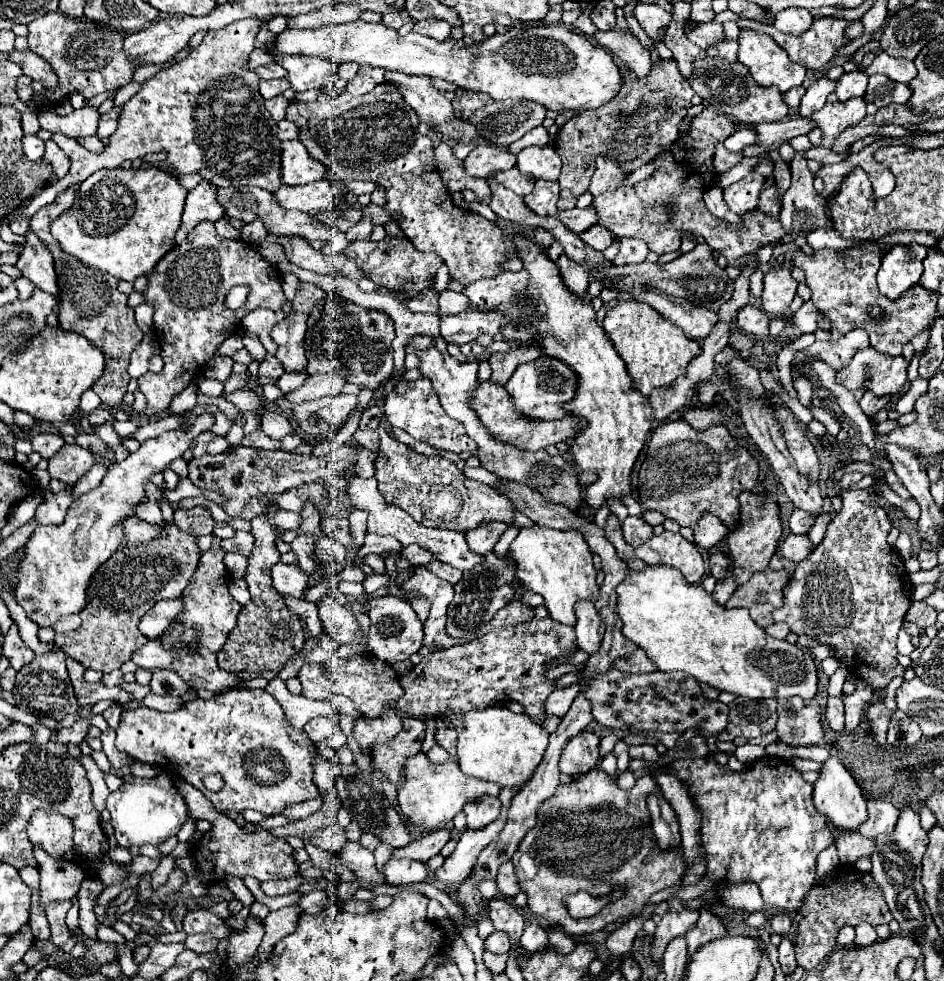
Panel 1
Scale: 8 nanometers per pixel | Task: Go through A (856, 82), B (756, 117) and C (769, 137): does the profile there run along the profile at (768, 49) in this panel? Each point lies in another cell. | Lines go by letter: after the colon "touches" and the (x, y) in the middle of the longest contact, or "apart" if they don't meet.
A: apart
B: touches (755, 80)
C: apart

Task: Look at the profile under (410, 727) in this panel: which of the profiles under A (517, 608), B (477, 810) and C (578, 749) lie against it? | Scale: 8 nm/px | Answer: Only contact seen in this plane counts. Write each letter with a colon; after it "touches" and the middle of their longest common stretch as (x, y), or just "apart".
A: apart
B: apart
C: apart

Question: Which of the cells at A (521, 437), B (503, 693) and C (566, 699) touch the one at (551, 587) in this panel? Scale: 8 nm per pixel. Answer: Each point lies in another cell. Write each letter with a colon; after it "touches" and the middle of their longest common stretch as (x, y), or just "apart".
A: apart
B: touches (560, 622)
C: apart

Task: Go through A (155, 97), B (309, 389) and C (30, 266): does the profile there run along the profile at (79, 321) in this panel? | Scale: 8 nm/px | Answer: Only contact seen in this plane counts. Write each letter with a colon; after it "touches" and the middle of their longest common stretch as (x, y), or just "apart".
A: touches (53, 200)
B: apart
C: touches (52, 256)

